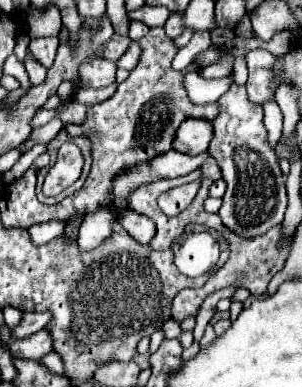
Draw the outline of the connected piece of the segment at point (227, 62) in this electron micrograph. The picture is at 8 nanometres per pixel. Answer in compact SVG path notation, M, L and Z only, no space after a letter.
M227 54L227 56L221 58L221 62L211 64L211 66L207 66L207 68L199 70L199 76L209 78L209 80L211 80L211 78L223 78L223 76L231 74L231 70L233 70L233 56Z

